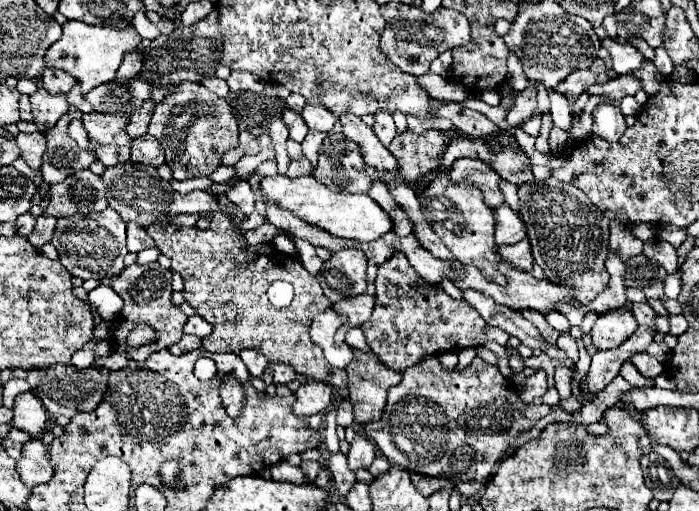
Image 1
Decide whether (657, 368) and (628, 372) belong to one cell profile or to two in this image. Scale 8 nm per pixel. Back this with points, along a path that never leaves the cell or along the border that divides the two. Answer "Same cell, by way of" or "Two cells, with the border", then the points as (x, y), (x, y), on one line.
Two cells, with the border (630, 360), (635, 365), (635, 368), (637, 368), (637, 370), (639, 370), (639, 372), (643, 376), (645, 376), (645, 378), (654, 379)

